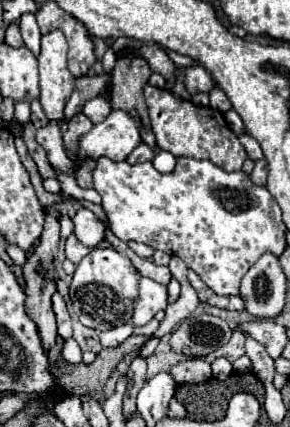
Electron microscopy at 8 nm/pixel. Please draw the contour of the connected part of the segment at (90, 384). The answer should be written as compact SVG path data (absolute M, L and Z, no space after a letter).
M131 335L129 339L125 339L121 345L117 347L111 347L111 349L101 349L101 353L95 357L95 361L91 365L85 365L85 363L79 363L79 365L71 365L67 363L63 357L61 357L61 339L55 341L53 349L49 349L49 371L57 377L57 385L61 387L61 391L65 393L71 393L71 395L95 395L95 399L99 403L105 401L105 393L103 393L103 387L107 383L107 379L111 377L111 373L115 371L115 367L119 365L119 361L125 357L125 355L131 355L135 353L137 349L141 349L141 345L145 345L151 337L147 335Z

